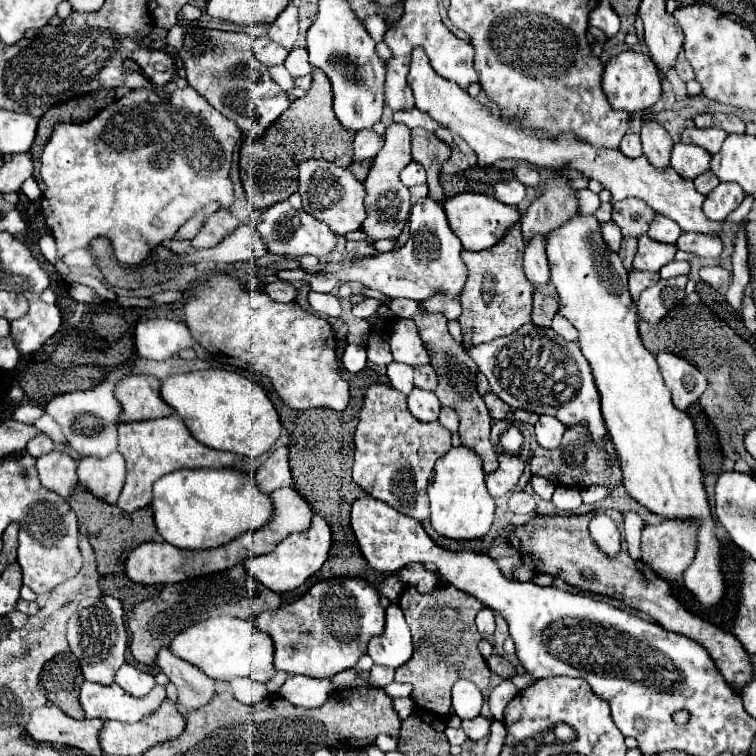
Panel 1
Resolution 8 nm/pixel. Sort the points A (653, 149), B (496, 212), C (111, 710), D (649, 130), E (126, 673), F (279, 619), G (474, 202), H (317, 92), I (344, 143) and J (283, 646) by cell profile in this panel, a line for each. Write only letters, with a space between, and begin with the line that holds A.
A D
B G
C
E
F J
H I

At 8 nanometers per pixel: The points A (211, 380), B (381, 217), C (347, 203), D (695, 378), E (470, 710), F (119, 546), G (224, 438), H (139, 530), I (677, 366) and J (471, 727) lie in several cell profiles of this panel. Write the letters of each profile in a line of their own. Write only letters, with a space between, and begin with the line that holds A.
A G
B
C
D I
E
F H
J

